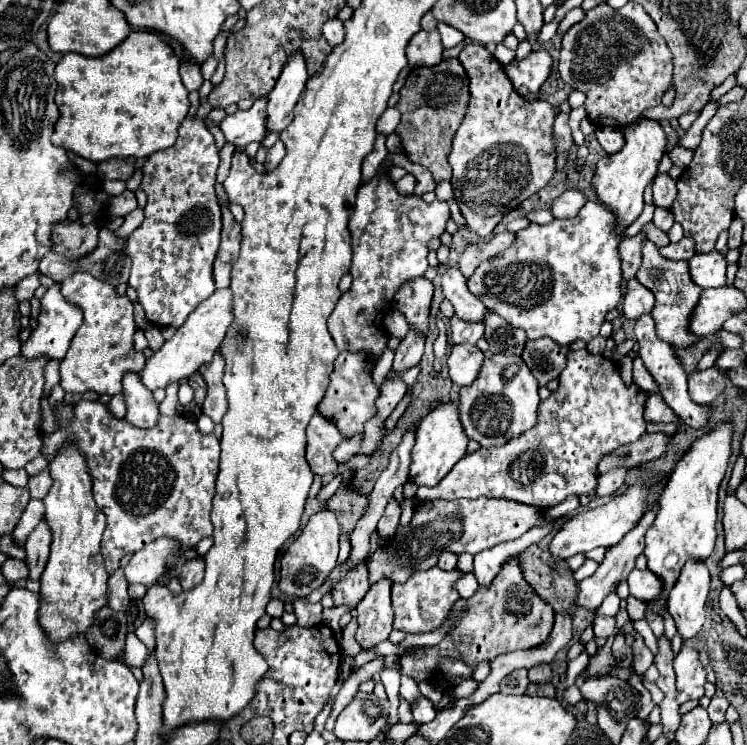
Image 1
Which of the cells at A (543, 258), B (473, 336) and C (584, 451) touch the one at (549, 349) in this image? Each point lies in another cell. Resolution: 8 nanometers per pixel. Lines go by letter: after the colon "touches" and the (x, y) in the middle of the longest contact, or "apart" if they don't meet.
A: touches (548, 338)
B: apart
C: touches (565, 365)

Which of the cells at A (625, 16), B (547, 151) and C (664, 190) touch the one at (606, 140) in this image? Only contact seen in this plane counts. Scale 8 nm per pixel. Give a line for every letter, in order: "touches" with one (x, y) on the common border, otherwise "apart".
A: touches (610, 125)
B: apart
C: apart

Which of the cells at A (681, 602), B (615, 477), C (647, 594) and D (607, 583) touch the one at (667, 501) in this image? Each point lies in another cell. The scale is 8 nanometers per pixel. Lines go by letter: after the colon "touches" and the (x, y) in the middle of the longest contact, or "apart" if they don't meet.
A: touches (679, 576)
B: apart
C: touches (659, 579)
D: touches (649, 527)

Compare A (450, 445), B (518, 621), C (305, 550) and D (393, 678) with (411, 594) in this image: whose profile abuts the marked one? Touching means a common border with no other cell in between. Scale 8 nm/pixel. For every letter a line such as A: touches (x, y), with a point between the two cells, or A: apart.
A: apart
B: touches (453, 606)
C: apart
D: apart

